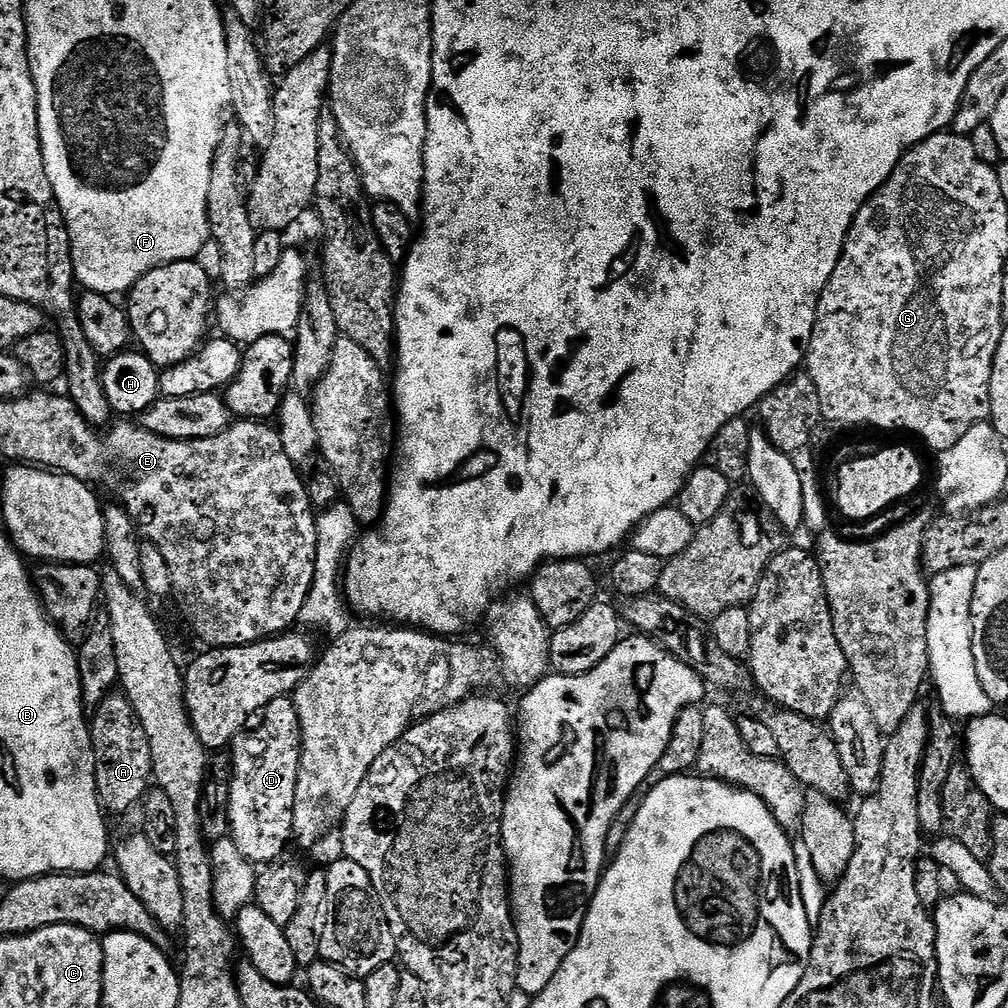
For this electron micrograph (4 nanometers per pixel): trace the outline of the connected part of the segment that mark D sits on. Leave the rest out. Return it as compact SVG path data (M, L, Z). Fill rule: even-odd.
M288 696L274 698L264 707L260 725L236 737L230 745L232 758L232 785L230 786L230 826L229 833L234 846L247 860L257 866L270 863L285 855L284 848L293 839L294 790L300 769L300 723L296 713L296 703Z

